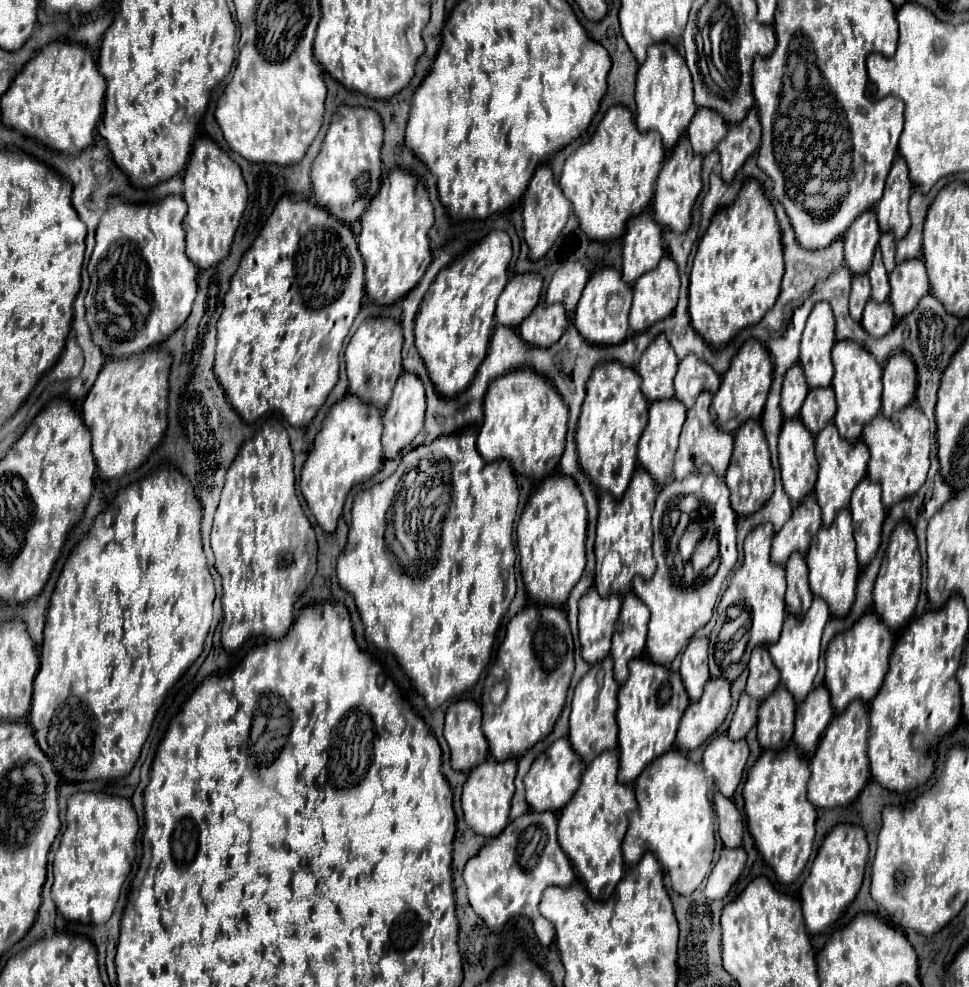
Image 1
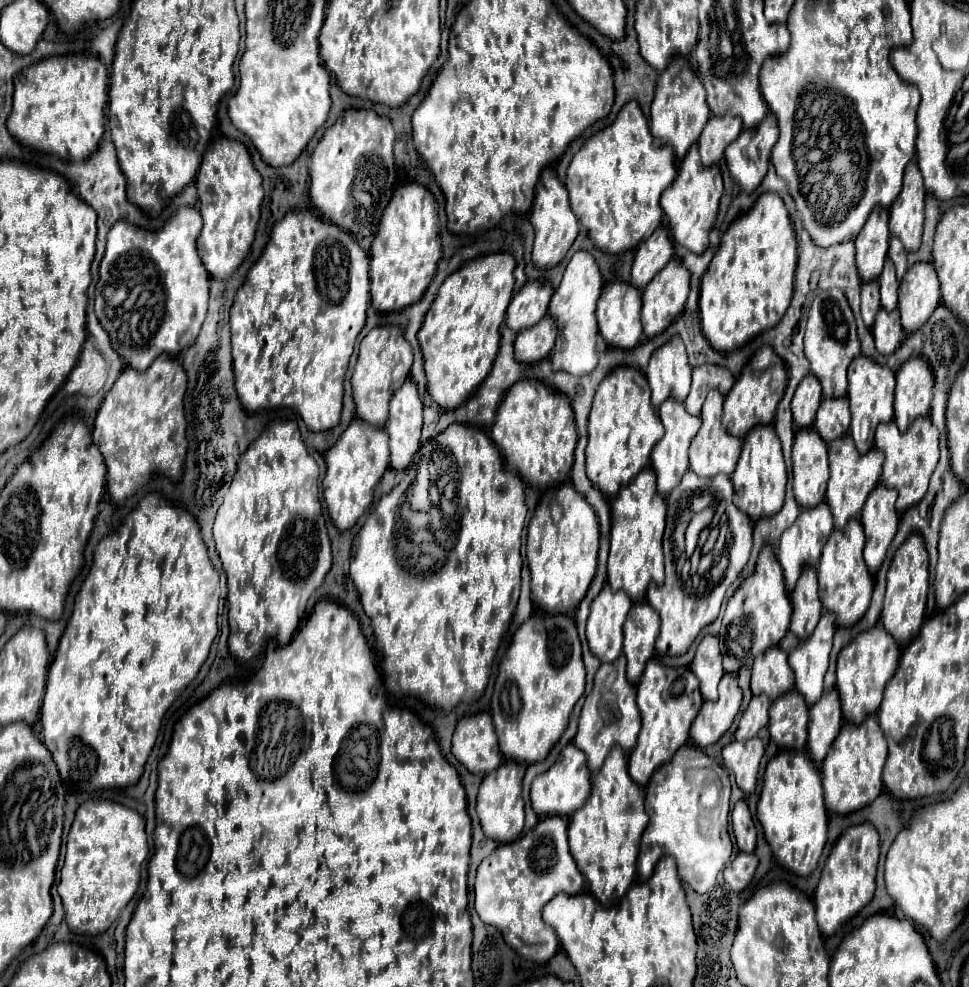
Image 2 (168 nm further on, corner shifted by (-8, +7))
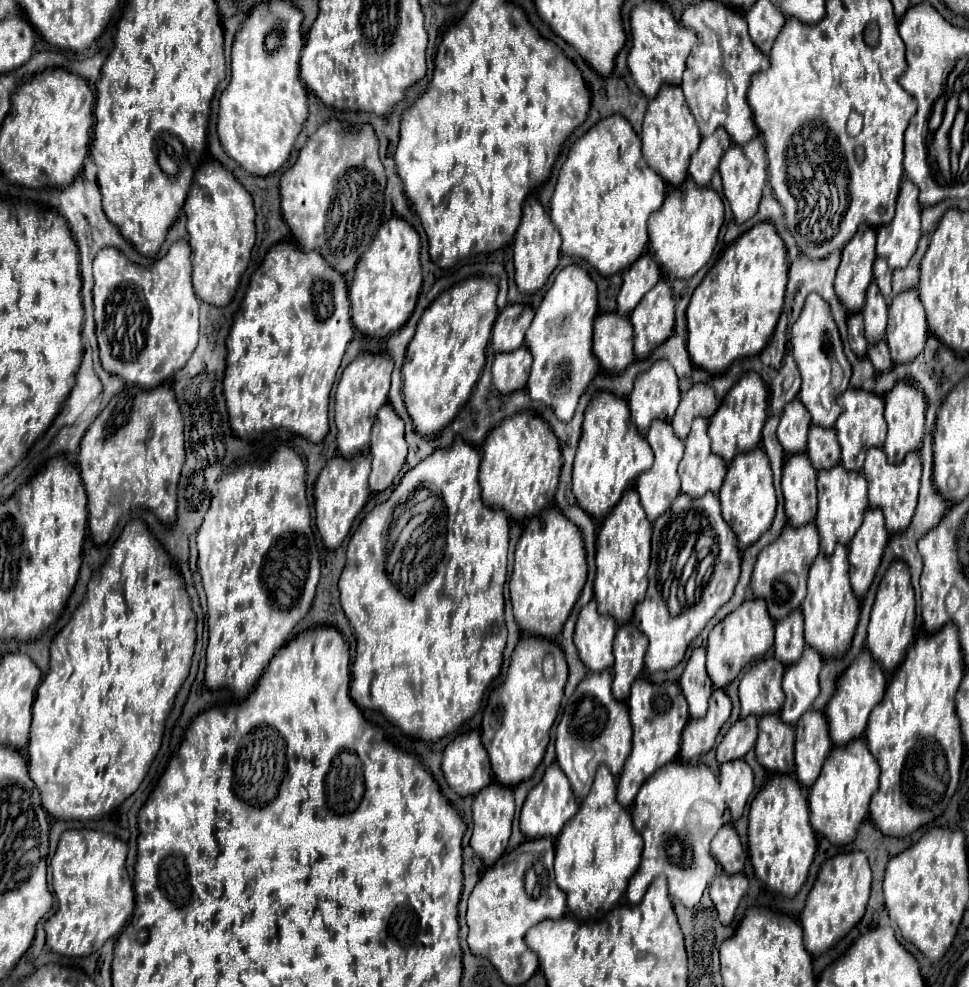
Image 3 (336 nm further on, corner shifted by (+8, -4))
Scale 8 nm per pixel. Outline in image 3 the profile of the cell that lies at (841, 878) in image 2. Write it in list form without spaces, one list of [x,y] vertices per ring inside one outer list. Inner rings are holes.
[[[864,852],[836,854],[822,864],[818,878],[806,898],[806,906],[800,914],[800,922],[804,928],[804,946],[812,956],[826,952],[836,940],[846,936],[864,916],[870,896],[870,882],[872,874]]]

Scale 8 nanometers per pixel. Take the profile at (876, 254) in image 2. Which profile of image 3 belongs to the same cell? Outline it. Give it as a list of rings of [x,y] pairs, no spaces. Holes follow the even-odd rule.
[[[862,224],[854,238],[842,250],[842,262],[836,272],[836,296],[848,312],[862,310],[868,284],[872,280],[872,264],[876,260],[876,228]]]

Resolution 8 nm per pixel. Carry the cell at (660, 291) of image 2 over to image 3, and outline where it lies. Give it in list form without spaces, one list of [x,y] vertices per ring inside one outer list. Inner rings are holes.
[[[666,278],[640,300],[630,322],[634,326],[634,352],[636,358],[646,358],[658,344],[662,344],[674,328],[674,298],[672,286]]]

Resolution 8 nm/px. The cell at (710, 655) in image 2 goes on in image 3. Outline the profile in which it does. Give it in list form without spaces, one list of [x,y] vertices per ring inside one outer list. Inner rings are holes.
[[[696,648],[680,678],[680,688],[688,700],[692,718],[700,718],[706,714],[708,698],[712,694],[712,680],[706,674],[704,662],[706,662],[706,650]]]

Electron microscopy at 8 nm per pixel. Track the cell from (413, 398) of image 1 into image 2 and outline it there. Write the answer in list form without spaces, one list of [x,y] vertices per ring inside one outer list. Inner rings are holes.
[[[408,379],[390,399],[390,417],[384,425],[390,435],[390,467],[396,471],[408,469],[414,455],[420,449],[420,429],[422,429],[422,401],[418,397],[416,385]]]

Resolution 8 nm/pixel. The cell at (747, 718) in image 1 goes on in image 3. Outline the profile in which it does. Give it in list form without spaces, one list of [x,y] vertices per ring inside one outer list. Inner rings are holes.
[[[756,716],[738,718],[728,728],[728,732],[724,734],[720,746],[716,748],[718,762],[730,762],[730,760],[736,760],[736,758],[744,758],[746,752],[756,742],[756,736],[758,736],[756,726],[758,726],[758,718]]]

